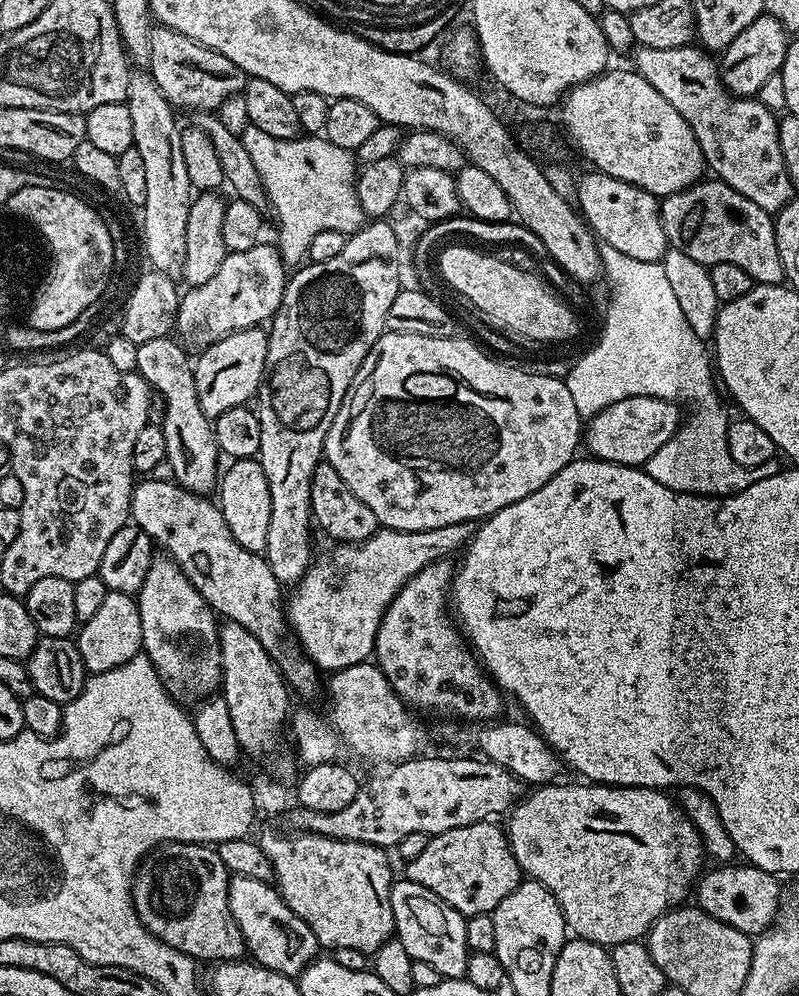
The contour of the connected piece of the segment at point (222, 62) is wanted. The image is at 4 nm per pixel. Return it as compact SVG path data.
M163 26L152 29L150 62L146 68L169 104L177 109L192 108L191 110L196 112L220 109L226 98L241 95L246 83L243 70L234 66L234 62L230 62L226 54L218 54L218 50L210 50L194 38L186 38L186 34L178 34L178 30L170 30Z

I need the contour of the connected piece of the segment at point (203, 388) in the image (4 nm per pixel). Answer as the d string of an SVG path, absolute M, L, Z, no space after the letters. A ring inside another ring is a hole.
M260 326L230 334L209 348L203 349L194 360L194 386L198 390L198 406L209 418L221 416L226 410L245 405L252 395L259 393L264 379L267 331Z

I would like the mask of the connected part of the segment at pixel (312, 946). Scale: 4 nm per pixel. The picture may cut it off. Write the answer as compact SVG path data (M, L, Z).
M233 875L228 881L228 901L230 914L234 914L238 930L242 930L247 955L255 963L278 974L296 978L306 965L317 959L318 945L314 930L310 930L310 926L306 926L306 922L302 922L290 906L286 906L279 891L269 881Z

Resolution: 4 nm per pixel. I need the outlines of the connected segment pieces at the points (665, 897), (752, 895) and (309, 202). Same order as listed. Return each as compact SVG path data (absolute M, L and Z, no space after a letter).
M576 782L580 784L564 783L541 784L533 787L529 791L532 793L529 796L527 793L523 798L517 800L507 813L506 819L508 819L508 824L506 823L506 831L508 834L508 845L518 862L521 873L527 879L536 880L542 886L546 886L546 890L550 890L550 894L554 894L554 898L564 915L567 931L573 937L605 946L613 946L618 943L647 937L648 932L652 928L652 923L662 913L683 905L687 901L684 899L688 896L688 887L692 883L693 887L701 875L700 859L705 859L706 853L700 841L700 831L693 826L688 815L681 810L679 804L676 803L675 799L667 791L658 788L618 788L610 784L593 784L591 782Z
M736 863L716 866L713 872L703 873L698 884L698 889L700 888L698 904L707 916L718 918L718 922L726 922L749 934L759 934L771 927L780 908L782 891L780 892L780 884L776 881L779 879L773 873L756 868L753 864Z
M251 126L242 139L268 197L271 215L276 215L280 223L278 247L285 265L299 265L308 255L310 241L322 230L351 234L365 223L364 211L356 197L358 165L349 149L334 146L334 142L320 134L301 134L295 140L287 140Z

